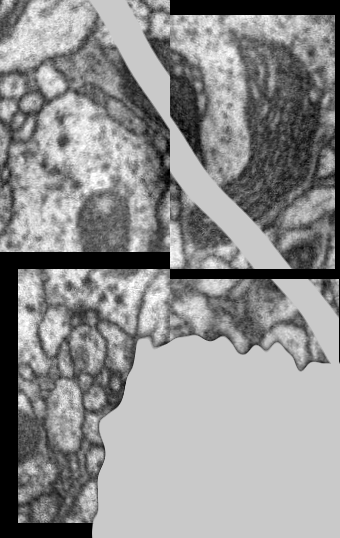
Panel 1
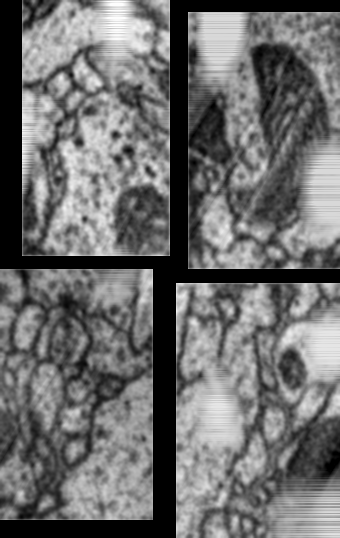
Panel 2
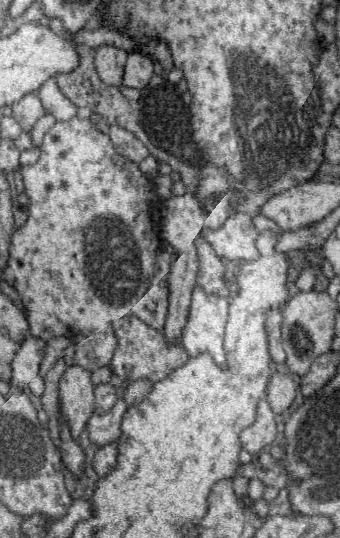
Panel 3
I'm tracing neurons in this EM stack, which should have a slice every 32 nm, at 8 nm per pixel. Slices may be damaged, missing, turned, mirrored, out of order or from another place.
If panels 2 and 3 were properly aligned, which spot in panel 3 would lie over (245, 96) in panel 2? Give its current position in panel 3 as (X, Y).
(214, 95)

